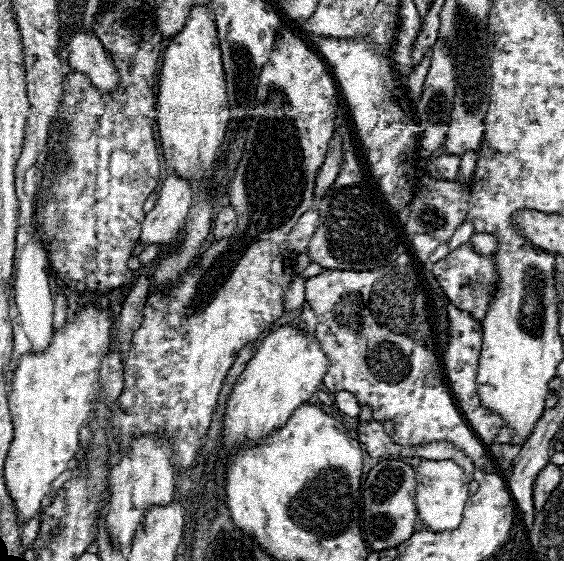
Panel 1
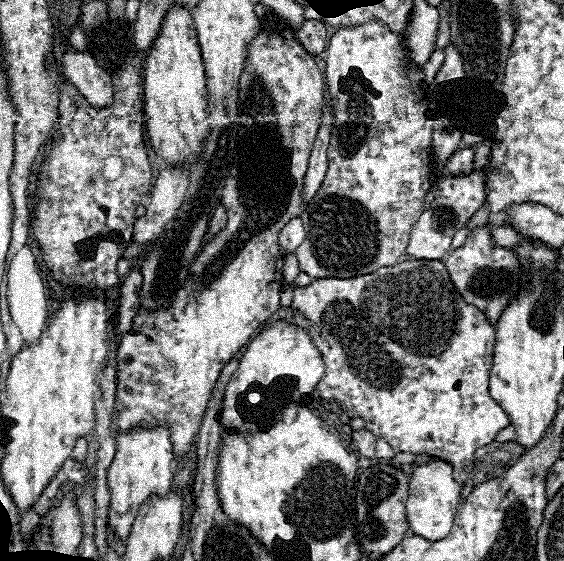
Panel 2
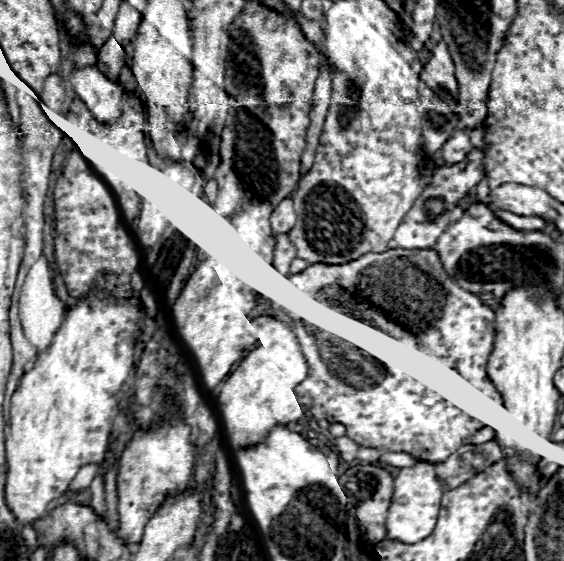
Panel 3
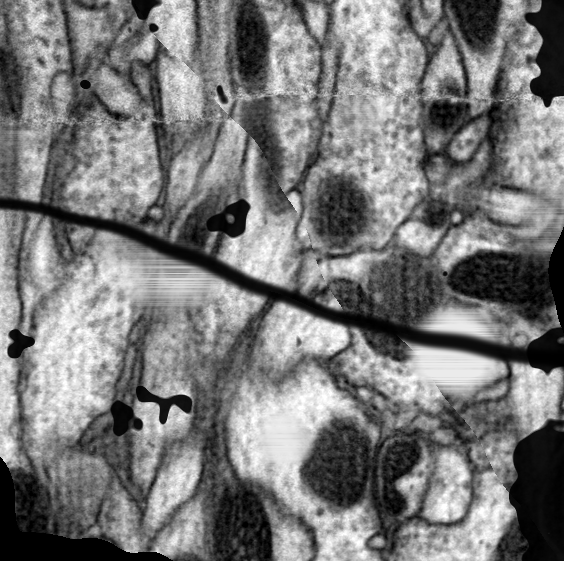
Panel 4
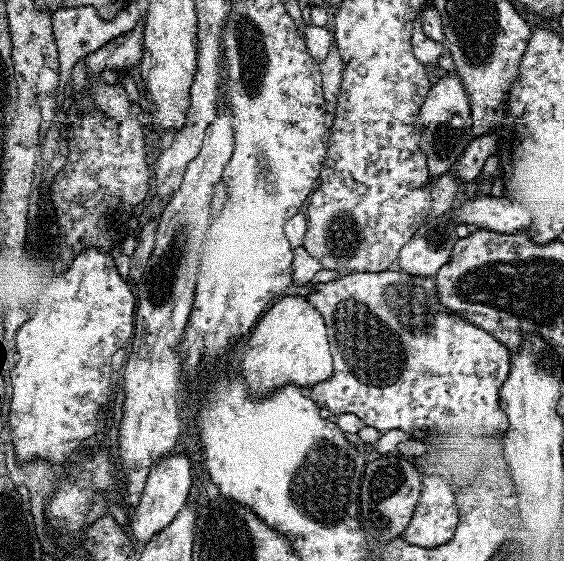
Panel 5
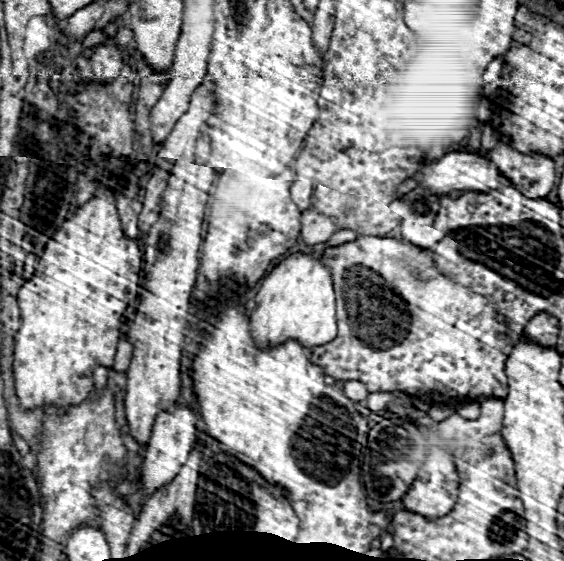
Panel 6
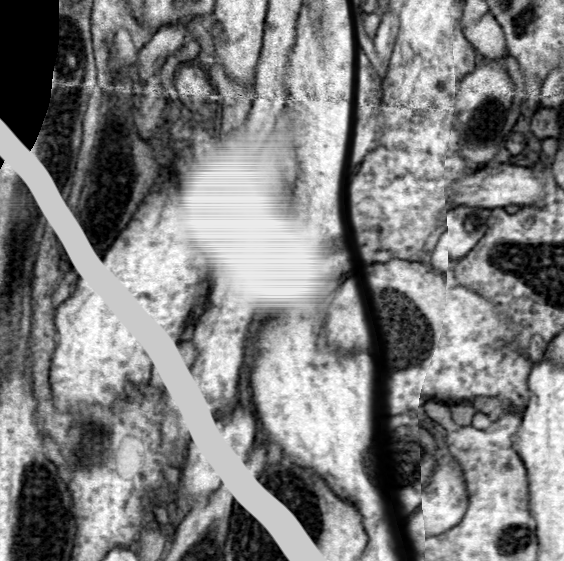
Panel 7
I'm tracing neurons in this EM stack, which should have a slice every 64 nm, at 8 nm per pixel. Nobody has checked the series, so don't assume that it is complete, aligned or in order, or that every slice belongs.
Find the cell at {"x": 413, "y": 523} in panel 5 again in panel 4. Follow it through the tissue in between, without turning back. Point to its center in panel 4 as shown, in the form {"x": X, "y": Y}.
{"x": 449, "y": 497}

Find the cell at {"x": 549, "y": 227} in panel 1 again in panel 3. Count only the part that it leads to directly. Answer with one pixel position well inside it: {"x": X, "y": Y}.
{"x": 524, "y": 201}

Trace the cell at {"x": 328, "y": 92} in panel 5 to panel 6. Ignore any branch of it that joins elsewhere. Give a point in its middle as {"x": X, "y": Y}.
{"x": 323, "y": 27}

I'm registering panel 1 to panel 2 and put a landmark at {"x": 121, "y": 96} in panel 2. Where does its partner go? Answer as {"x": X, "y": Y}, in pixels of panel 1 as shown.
{"x": 134, "y": 89}

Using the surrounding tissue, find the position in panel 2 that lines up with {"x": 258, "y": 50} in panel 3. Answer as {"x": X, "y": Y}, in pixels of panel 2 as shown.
{"x": 266, "y": 67}

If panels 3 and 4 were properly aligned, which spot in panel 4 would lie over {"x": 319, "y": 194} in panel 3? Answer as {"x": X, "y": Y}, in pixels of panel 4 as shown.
{"x": 327, "y": 183}

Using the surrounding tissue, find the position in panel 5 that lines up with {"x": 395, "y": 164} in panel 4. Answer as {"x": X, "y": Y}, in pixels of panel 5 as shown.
{"x": 398, "y": 186}

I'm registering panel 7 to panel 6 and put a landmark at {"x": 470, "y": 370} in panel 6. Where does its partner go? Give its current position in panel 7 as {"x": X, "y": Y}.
{"x": 490, "y": 381}

